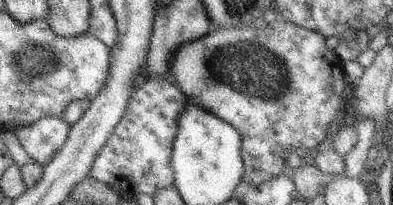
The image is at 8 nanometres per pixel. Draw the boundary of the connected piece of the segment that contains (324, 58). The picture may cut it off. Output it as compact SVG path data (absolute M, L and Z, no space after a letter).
M277 18L269 24L258 23L243 28L219 27L197 40L183 43L180 47L177 47L176 51L172 54L169 74L175 76L175 80L177 80L177 84L179 84L179 88L181 88L181 92L186 96L186 99L208 113L213 113L216 117L228 122L233 128L237 129L242 142L240 153L244 164L242 181L245 182L245 184L258 185L275 178L275 176L281 174L284 170L285 163L287 163L287 156L289 156L292 151L298 151L302 154L303 152L311 150L311 148L315 148L324 140L325 130L330 127L331 121L333 121L339 112L341 95L343 94L343 90L346 90L344 87L344 62L334 50L331 50L326 45L326 39L327 38L320 32Z

